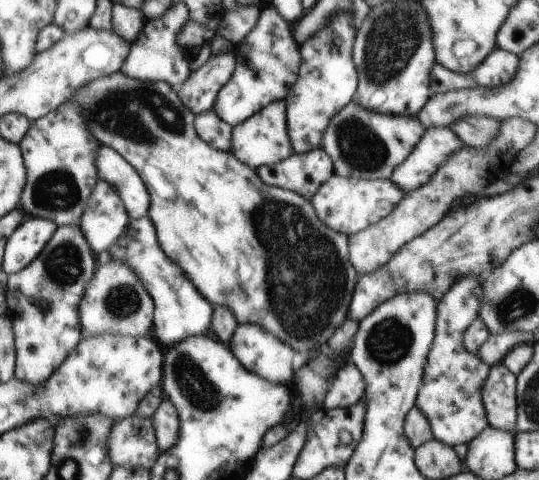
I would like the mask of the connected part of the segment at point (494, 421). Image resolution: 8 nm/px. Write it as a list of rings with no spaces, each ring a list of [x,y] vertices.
[[[502,362],[490,366],[482,386],[482,403],[489,427],[511,434],[517,432],[516,375]]]

